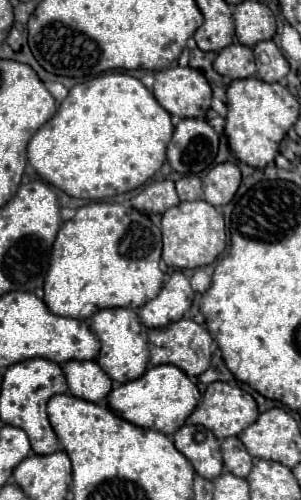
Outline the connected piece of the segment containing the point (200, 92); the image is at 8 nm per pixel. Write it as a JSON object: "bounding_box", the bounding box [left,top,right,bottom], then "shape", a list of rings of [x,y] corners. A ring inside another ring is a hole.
{"bounding_box":[153,66,211,118],"shape":[[[171,66],[155,72],[153,96],[179,118],[203,118],[211,106],[211,86],[195,68]]]}

